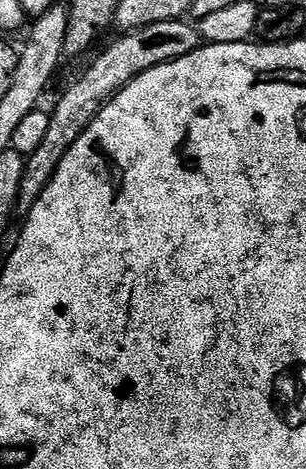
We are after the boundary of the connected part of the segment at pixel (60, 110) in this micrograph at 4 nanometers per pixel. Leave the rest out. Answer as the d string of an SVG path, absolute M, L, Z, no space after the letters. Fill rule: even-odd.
M177 18L176 20L160 20L160 24L148 24L139 30L132 30L123 33L122 38L118 38L66 91L62 94L62 99L55 104L54 110L50 114L50 123L48 124L48 132L44 132L44 140L40 144L40 148L36 148L36 152L26 158L26 177L24 179L27 187L35 186L35 191L41 192L45 190L49 184L51 176L56 172L56 168L62 163L62 158L70 149L74 141L81 136L90 126L91 120L102 111L103 106L119 94L130 81L136 76L140 76L144 72L148 72L148 68L156 68L160 64L168 64L172 60L180 60L184 56L188 56L192 49L190 43L190 30L192 34L192 26L189 21Z

